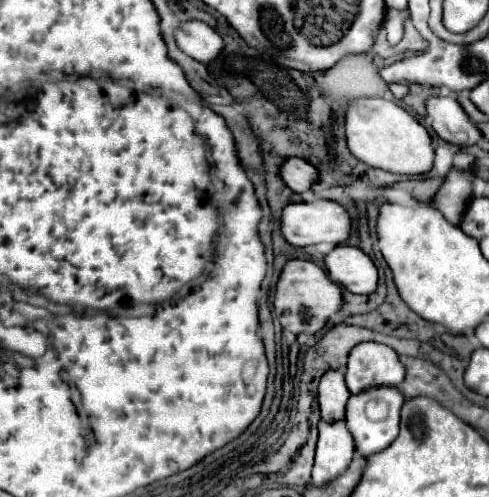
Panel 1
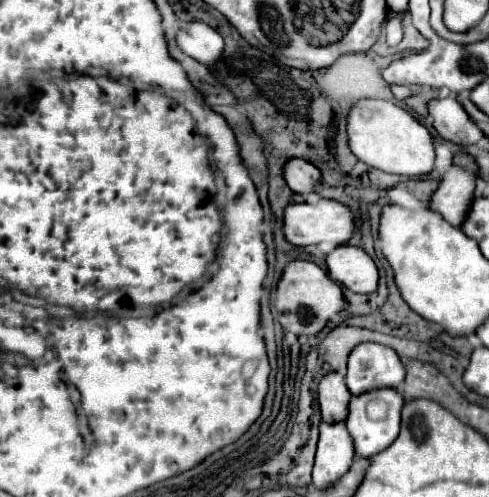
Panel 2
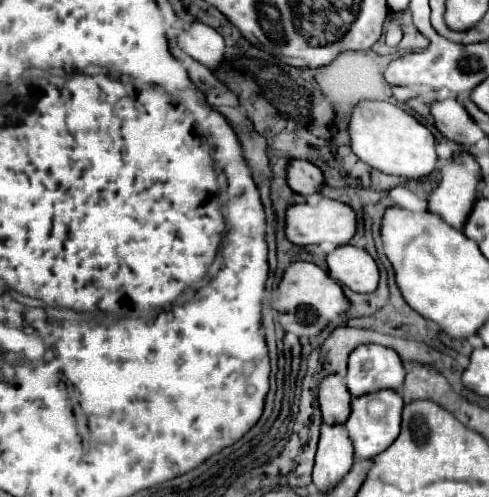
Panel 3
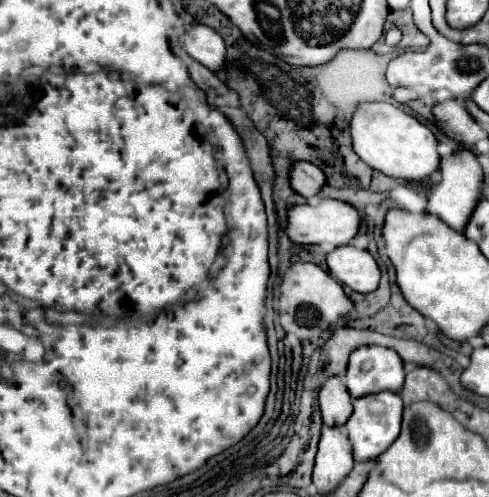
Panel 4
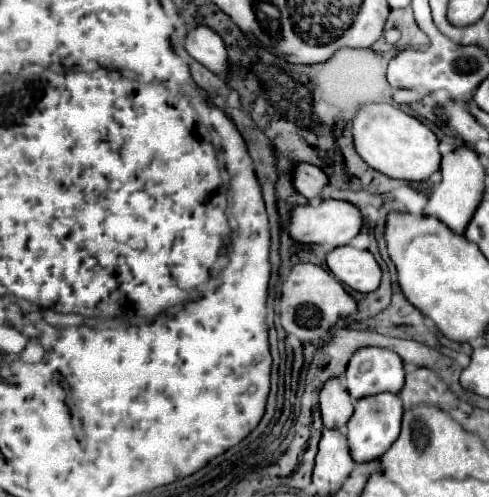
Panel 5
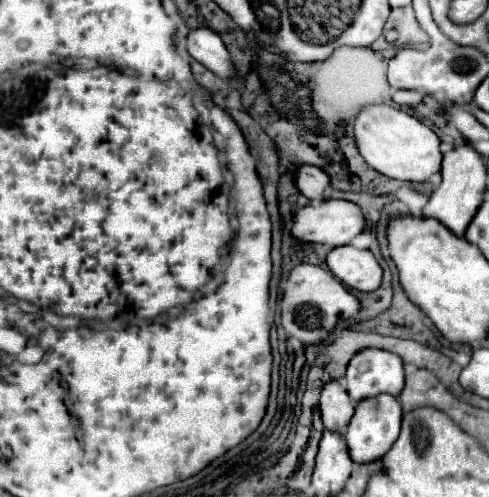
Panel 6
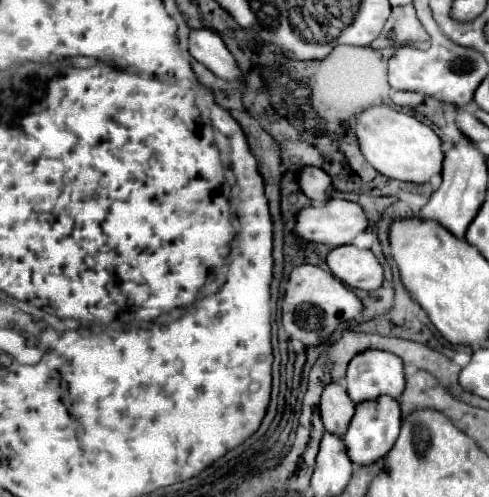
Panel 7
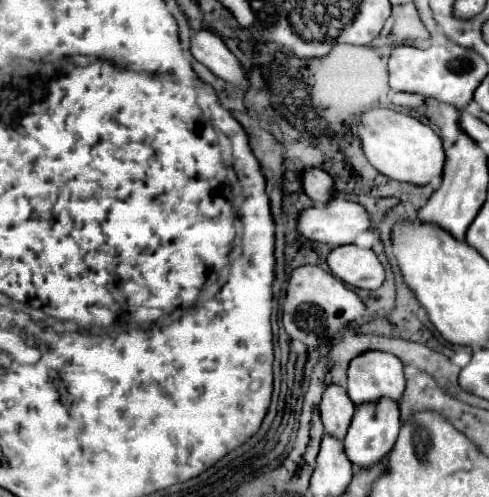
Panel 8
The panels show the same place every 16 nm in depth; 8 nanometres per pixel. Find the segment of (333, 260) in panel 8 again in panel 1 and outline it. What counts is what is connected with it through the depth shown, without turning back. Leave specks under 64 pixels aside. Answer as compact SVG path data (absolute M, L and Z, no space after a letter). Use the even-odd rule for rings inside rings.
M336 246L326 256L328 276L354 294L372 294L378 286L378 270L368 254L354 246Z

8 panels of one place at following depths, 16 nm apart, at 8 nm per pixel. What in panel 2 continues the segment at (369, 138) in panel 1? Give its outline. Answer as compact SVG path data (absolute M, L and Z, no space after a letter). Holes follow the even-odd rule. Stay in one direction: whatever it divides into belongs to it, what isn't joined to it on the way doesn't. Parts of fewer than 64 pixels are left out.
M360 100L352 106L348 116L348 138L352 152L370 168L388 174L420 178L434 170L436 150L434 138L426 126L410 116L400 106L386 100Z

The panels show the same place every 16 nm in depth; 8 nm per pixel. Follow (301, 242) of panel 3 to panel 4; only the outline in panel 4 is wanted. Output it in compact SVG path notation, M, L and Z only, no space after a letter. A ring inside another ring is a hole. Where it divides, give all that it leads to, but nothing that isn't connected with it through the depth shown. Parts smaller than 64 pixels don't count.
M322 198L318 204L302 204L288 210L288 236L296 244L332 244L332 246L344 246L350 244L350 240L360 230L360 214L358 210L340 200Z

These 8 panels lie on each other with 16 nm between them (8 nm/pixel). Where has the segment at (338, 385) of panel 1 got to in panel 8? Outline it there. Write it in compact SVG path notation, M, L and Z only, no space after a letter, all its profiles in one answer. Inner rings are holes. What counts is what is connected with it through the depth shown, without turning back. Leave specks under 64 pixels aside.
M336 384L328 386L322 396L322 404L320 404L324 432L342 440L350 428L354 410L356 406L348 398L344 386L336 386Z

